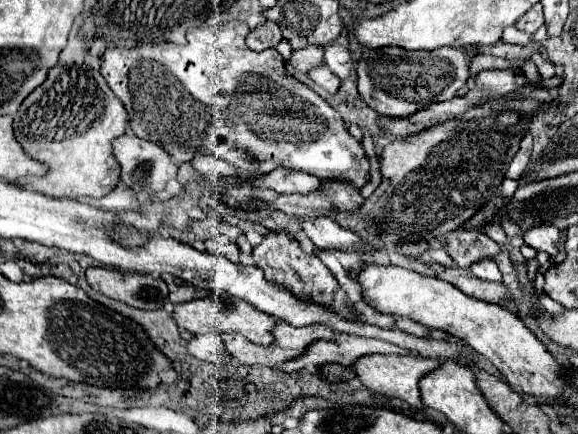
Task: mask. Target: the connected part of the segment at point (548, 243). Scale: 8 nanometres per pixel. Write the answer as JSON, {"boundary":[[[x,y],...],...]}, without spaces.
{"boundary":[[[537,225],[529,231],[525,231],[523,235],[525,243],[529,247],[533,247],[535,251],[545,251],[549,255],[555,255],[559,249],[557,249],[557,243],[559,243],[559,229],[553,227],[553,225]]]}

